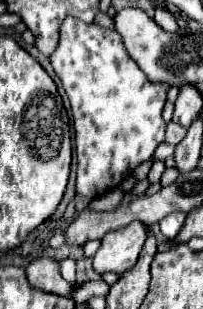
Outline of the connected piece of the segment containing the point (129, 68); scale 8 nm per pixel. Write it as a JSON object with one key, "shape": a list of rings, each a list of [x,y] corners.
{"shape":[[[68,17],[60,29],[60,41],[50,63],[60,77],[74,115],[74,133],[76,133],[76,195],[80,197],[100,197],[114,191],[138,165],[152,159],[156,147],[164,141],[166,123],[162,119],[162,109],[168,99],[172,85],[152,83],[146,73],[134,63],[126,53],[118,33],[104,29],[96,23],[84,23],[80,19]]]}

